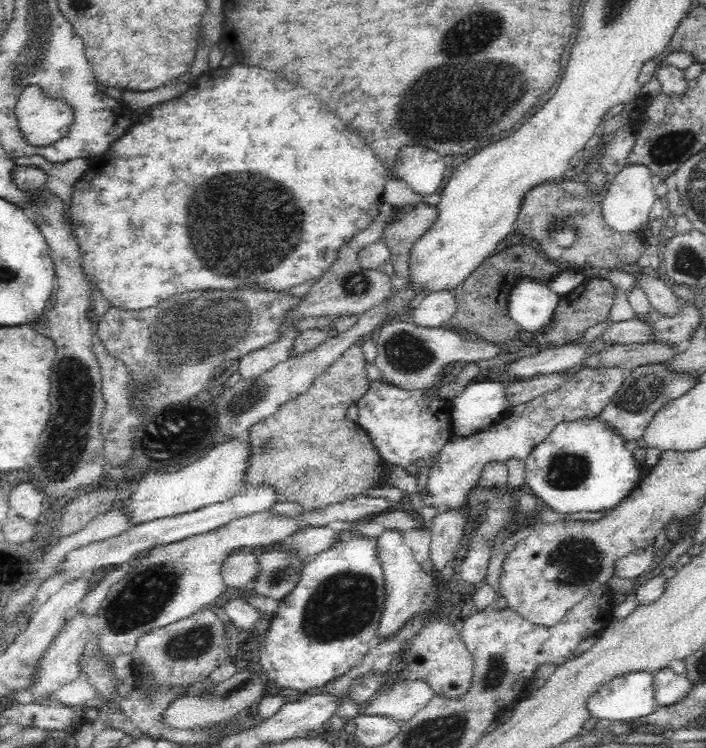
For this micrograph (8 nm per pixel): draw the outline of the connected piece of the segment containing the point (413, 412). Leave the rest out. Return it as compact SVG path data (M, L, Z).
M384 380L371 382L371 388L368 396L356 403L359 406L357 423L367 432L367 436L371 438L372 444L377 448L386 465L404 468L418 462L420 466L427 464L431 457L438 456L441 448L452 437L448 416L449 401L439 398L439 390L437 396L425 397L426 392L424 390L398 391Z

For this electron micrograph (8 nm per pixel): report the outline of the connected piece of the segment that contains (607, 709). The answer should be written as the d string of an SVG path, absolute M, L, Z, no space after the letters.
M634 669L616 676L604 683L600 690L591 696L588 703L591 716L606 720L640 720L655 711L654 683L655 674L651 670Z

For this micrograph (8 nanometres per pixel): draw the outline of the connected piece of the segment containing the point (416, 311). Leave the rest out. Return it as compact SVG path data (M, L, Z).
M435 292L414 303L408 310L414 324L424 328L438 328L456 312L456 301L451 292Z

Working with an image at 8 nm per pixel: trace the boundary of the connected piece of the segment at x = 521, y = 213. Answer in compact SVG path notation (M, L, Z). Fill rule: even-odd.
M548 180L534 185L520 200L515 228L528 238L537 240L545 255L558 263L568 263L579 270L587 268L632 267L647 248L635 233L626 235L608 230L600 218L602 194L589 196L582 183L565 180L555 184Z

